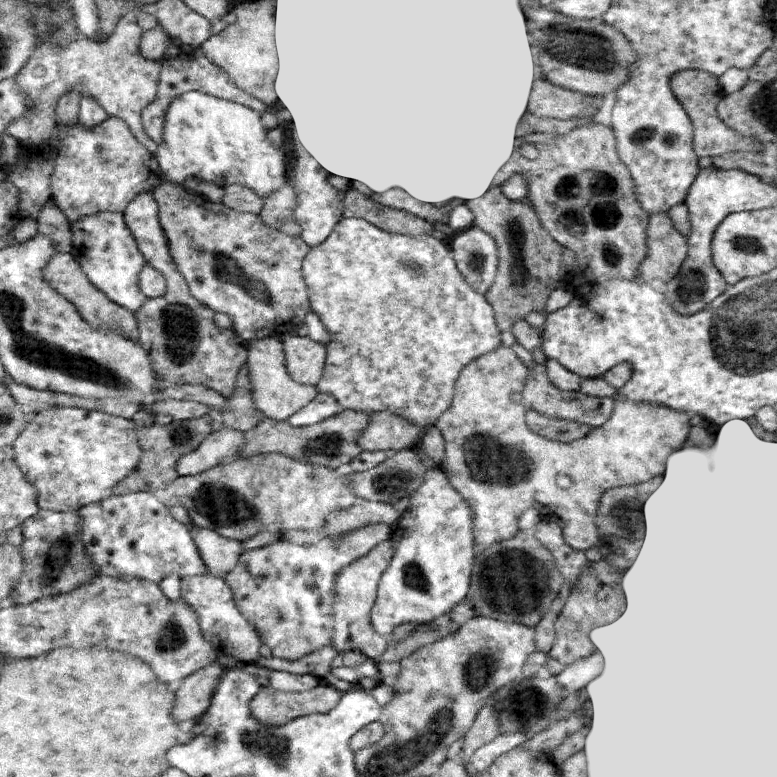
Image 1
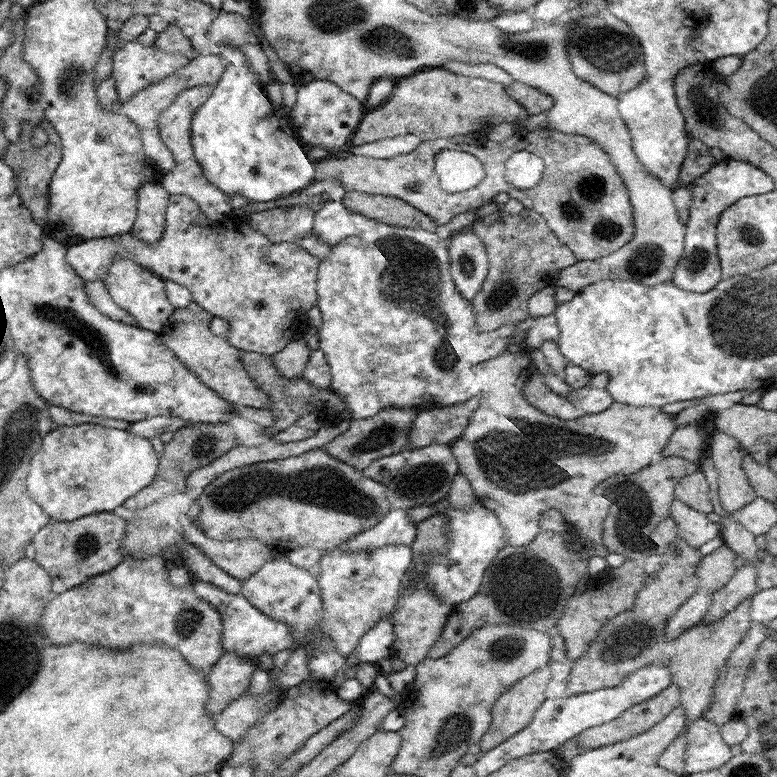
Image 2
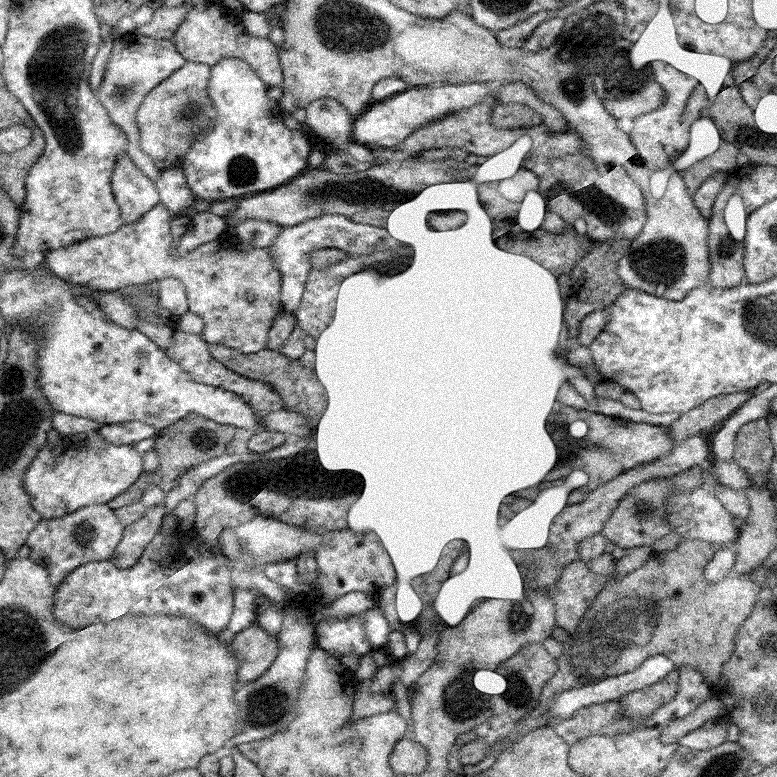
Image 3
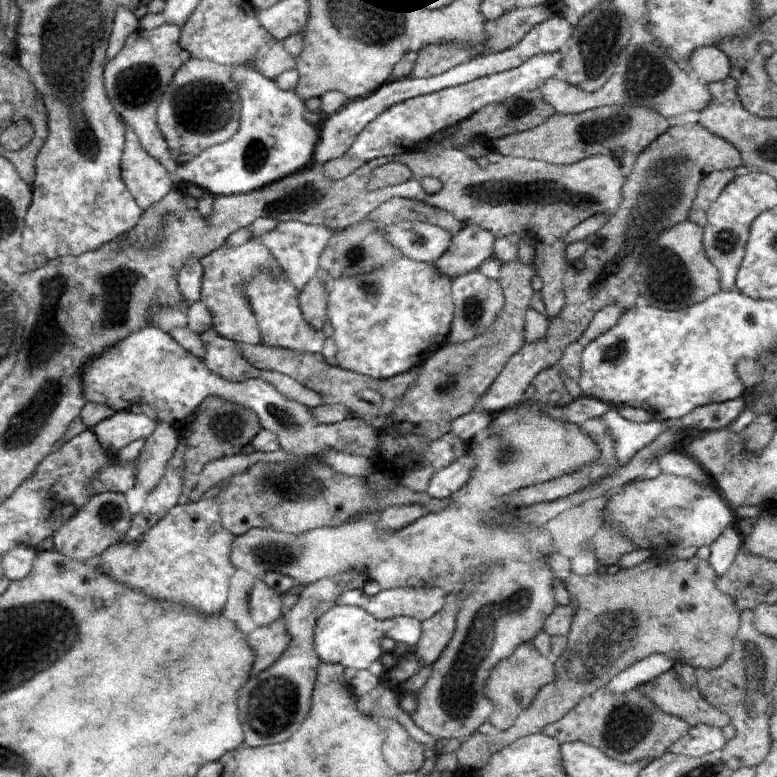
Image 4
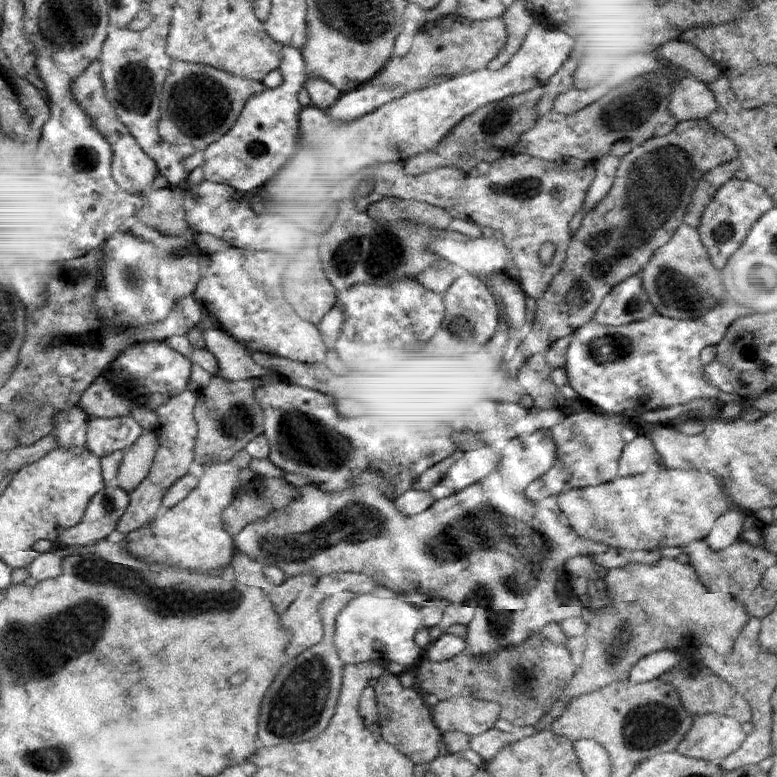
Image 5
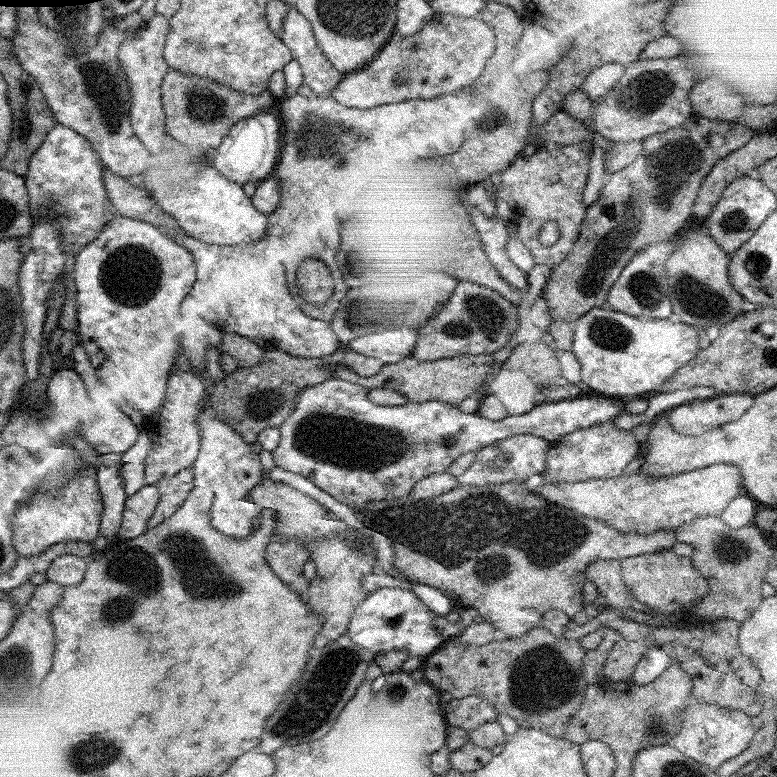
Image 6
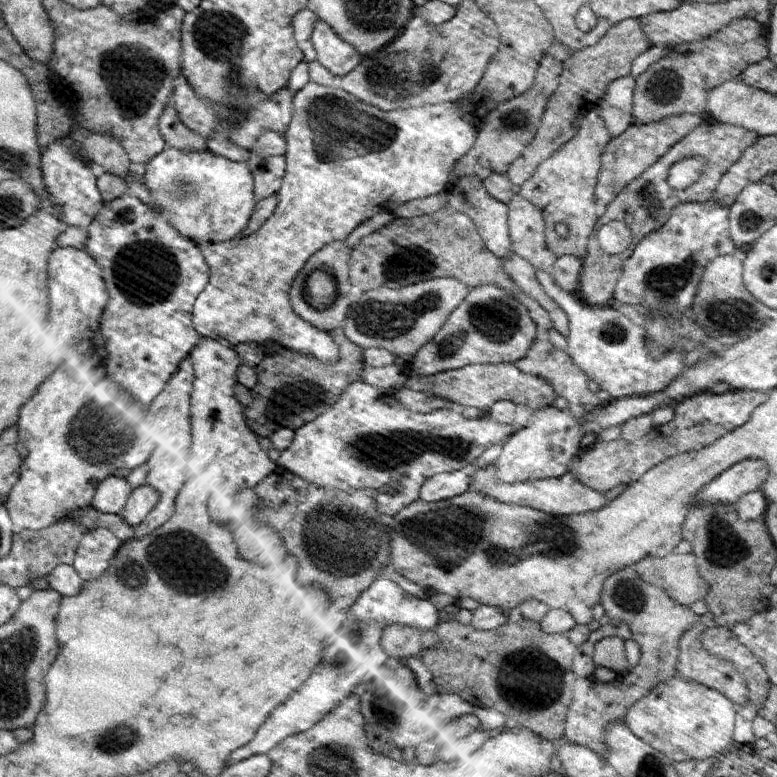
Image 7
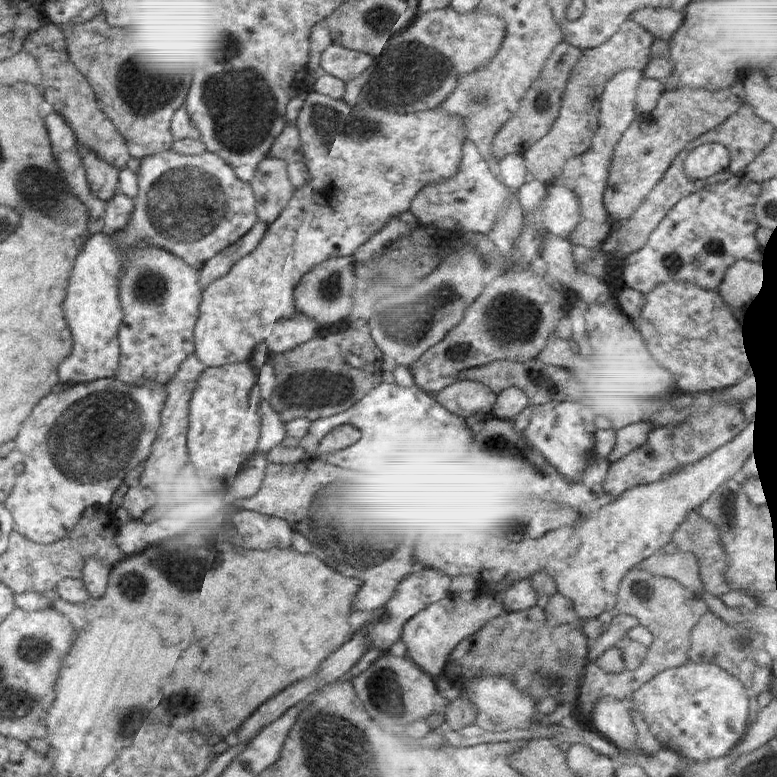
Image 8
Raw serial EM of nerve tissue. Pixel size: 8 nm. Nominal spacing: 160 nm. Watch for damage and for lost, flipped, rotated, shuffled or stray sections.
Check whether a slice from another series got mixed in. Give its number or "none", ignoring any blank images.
none

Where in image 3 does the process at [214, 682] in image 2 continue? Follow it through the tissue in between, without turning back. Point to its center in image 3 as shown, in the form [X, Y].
[258, 651]

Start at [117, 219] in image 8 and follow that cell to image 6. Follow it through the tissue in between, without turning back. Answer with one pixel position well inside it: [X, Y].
[129, 282]

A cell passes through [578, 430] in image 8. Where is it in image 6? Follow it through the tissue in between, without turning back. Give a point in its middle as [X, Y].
[515, 460]

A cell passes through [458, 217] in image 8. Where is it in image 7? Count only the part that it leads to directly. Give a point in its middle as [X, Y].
[466, 195]

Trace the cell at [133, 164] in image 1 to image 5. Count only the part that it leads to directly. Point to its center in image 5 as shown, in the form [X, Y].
[73, 206]

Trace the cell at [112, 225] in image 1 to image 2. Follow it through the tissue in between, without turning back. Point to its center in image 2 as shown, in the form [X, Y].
[136, 290]

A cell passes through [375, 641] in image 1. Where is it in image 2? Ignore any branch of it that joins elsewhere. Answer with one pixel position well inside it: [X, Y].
[356, 590]

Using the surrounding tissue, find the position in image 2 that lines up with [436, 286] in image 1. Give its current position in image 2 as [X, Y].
[428, 278]

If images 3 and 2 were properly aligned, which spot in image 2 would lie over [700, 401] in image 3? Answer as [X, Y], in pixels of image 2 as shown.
[683, 400]

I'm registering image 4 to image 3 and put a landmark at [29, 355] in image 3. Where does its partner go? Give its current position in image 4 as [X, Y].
[38, 348]

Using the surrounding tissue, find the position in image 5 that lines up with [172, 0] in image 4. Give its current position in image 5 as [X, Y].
[161, 0]

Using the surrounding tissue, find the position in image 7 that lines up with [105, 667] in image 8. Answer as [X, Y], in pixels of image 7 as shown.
[113, 661]

